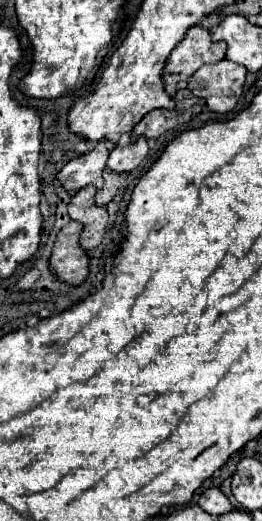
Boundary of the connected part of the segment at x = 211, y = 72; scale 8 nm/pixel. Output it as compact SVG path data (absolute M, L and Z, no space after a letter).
M220 60L216 64L198 68L190 76L188 88L192 90L194 96L204 98L212 112L224 114L236 106L242 94L244 80L246 80L244 66L230 60Z

